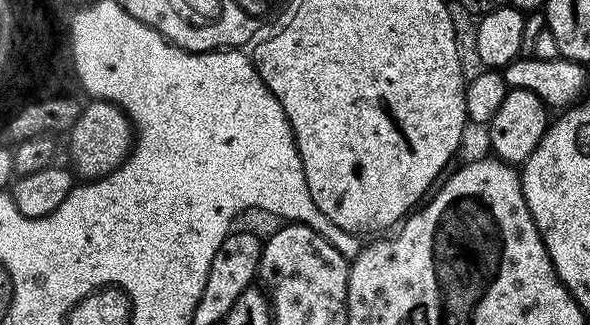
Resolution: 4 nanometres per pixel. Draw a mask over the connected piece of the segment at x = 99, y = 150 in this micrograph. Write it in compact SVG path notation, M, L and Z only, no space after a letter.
M89 101L89 106L77 113L68 138L68 150L72 153L71 165L84 180L103 180L117 170L132 153L134 127L132 119L113 102Z

